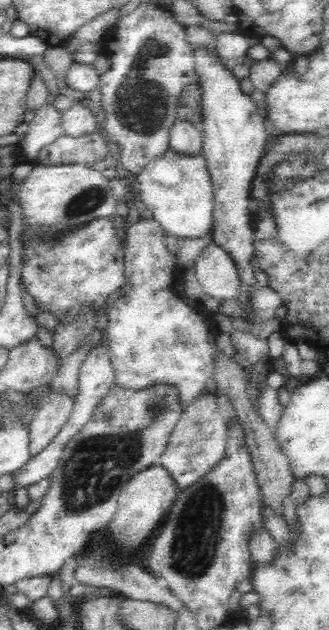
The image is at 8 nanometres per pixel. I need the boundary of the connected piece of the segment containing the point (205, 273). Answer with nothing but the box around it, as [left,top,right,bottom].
[195,243,239,304]

